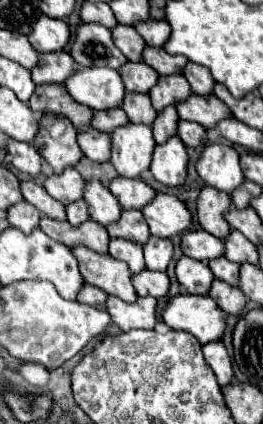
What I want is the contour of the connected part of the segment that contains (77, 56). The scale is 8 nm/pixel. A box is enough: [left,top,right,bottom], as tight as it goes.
[70,23,126,69]

